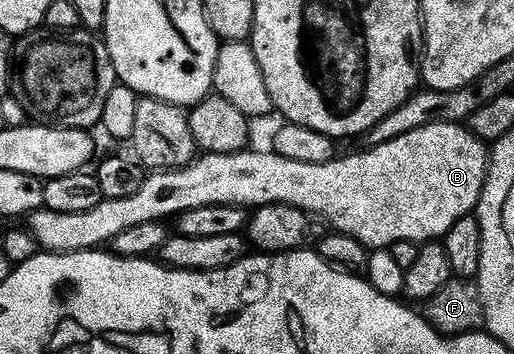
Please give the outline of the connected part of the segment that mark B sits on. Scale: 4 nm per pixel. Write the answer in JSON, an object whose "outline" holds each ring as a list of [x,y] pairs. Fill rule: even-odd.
{"outline":[[[426,123],[422,127],[414,127],[414,131],[406,131],[406,135],[398,135],[386,143],[378,143],[372,149],[359,152],[349,157],[336,155],[323,163],[298,163],[298,159],[286,159],[271,151],[259,153],[255,147],[241,149],[238,153],[200,153],[177,169],[149,172],[134,195],[126,195],[122,199],[103,198],[87,211],[36,209],[27,214],[26,228],[41,250],[73,253],[107,246],[112,237],[118,235],[118,231],[126,231],[126,227],[172,219],[194,207],[255,207],[266,203],[286,203],[304,209],[310,215],[319,215],[335,232],[358,239],[369,250],[383,249],[396,241],[423,243],[443,238],[454,219],[462,219],[475,210],[488,170],[485,142],[479,141],[464,123]]]}

